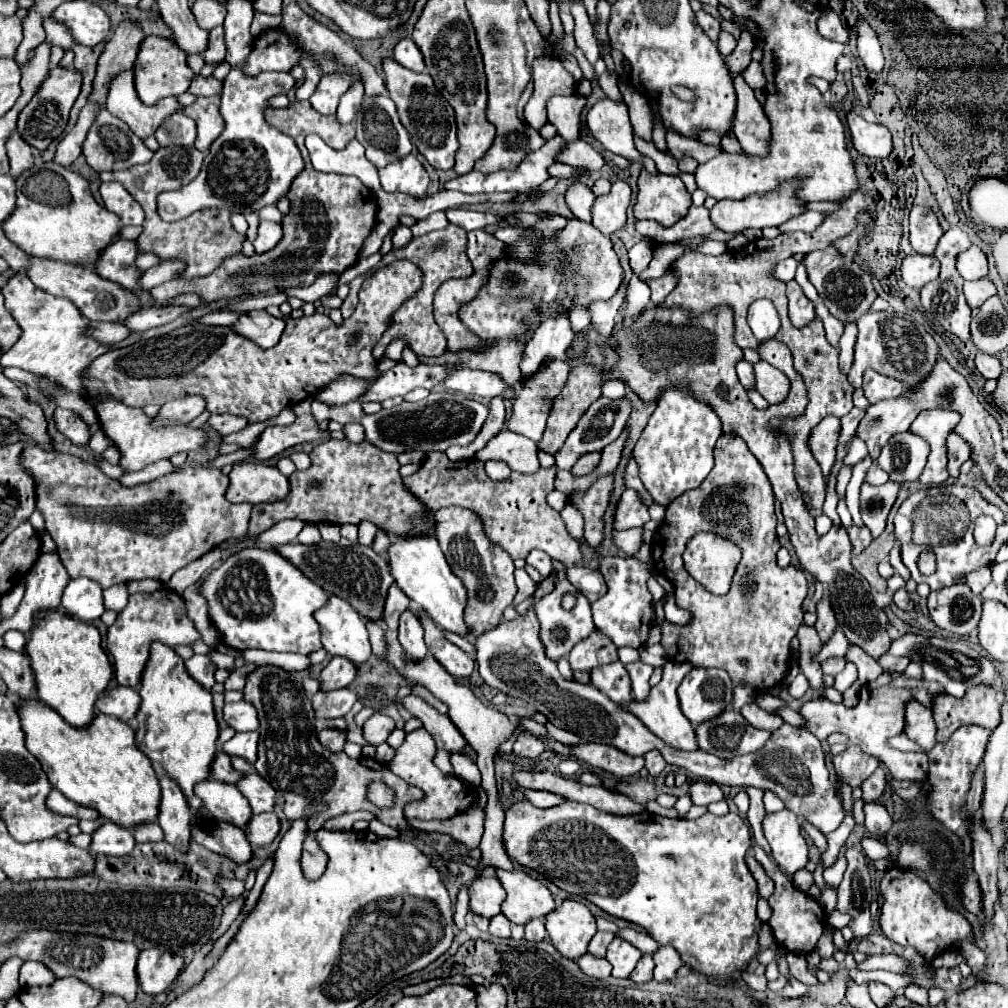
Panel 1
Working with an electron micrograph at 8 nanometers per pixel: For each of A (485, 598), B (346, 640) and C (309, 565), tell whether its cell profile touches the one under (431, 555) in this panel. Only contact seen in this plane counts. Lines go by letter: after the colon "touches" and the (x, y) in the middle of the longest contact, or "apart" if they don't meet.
A: touches (458, 578)
B: apart
C: touches (389, 568)

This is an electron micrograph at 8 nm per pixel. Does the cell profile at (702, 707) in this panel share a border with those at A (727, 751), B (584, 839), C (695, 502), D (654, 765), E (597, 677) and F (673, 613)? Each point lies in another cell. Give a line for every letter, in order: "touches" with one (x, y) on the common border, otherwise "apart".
A: touches (712, 718)
B: apart
C: touches (718, 668)
D: apart
E: apart
F: apart

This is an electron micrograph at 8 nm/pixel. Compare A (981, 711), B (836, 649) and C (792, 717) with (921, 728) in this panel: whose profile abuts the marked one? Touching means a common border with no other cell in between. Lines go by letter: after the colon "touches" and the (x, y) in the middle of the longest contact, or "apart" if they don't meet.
A: touches (935, 725)
B: apart
C: apart

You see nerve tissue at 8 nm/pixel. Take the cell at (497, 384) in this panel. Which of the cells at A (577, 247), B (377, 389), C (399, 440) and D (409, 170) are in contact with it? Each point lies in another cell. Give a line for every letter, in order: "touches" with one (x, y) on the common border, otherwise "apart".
A: touches (485, 371)
B: touches (444, 377)
C: touches (457, 391)
D: apart

